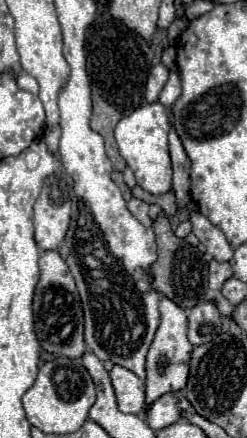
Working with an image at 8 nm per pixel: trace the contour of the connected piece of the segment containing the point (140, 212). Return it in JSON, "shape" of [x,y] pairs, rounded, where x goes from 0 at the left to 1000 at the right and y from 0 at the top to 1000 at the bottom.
{"shape":[[[534,447],[534,457],[518,461],[518,479],[534,484],[534,493],[559,502],[559,507],[575,507],[583,516],[615,516],[615,502],[607,502],[607,493],[599,493],[599,475],[607,475],[607,466],[599,461],[583,461],[583,457],[559,457],[559,452],[543,452]]]}

